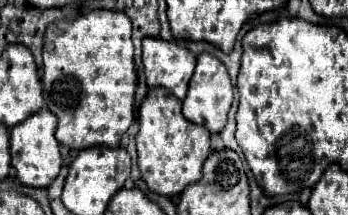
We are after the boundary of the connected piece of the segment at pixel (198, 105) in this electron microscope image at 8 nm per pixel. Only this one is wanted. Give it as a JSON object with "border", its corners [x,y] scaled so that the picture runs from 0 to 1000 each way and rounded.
{"border":[[[603,247],[569,256],[563,330],[546,367],[540,433],[523,470],[523,516],[529,516],[534,553],[592,591],[603,619],[632,619],[649,581],[661,488],[667,488],[667,377],[661,377],[661,349],[649,330],[649,302]]]}

